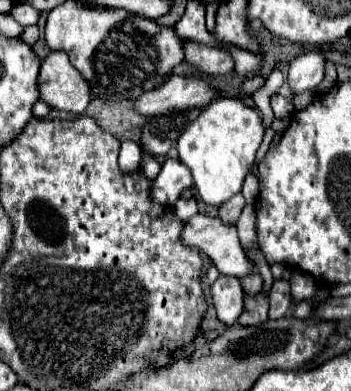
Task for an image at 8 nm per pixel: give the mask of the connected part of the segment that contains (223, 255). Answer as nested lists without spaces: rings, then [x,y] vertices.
[[[195,214],[191,220],[187,220],[181,232],[181,242],[183,246],[203,252],[221,274],[239,278],[247,276],[251,270],[249,258],[239,242],[237,228],[225,226],[213,216]]]

